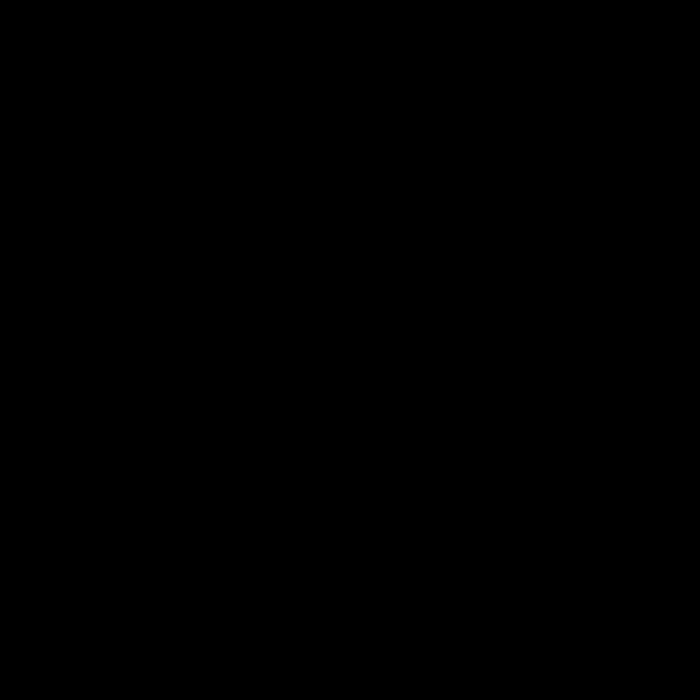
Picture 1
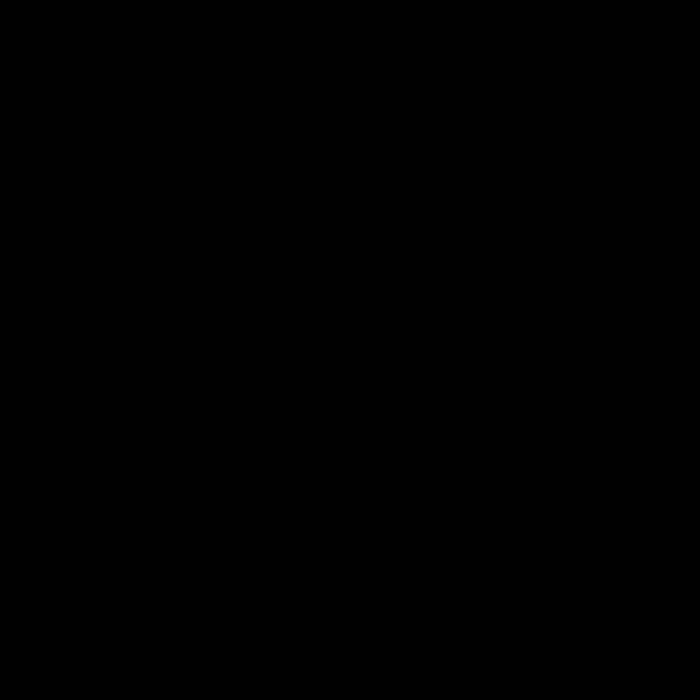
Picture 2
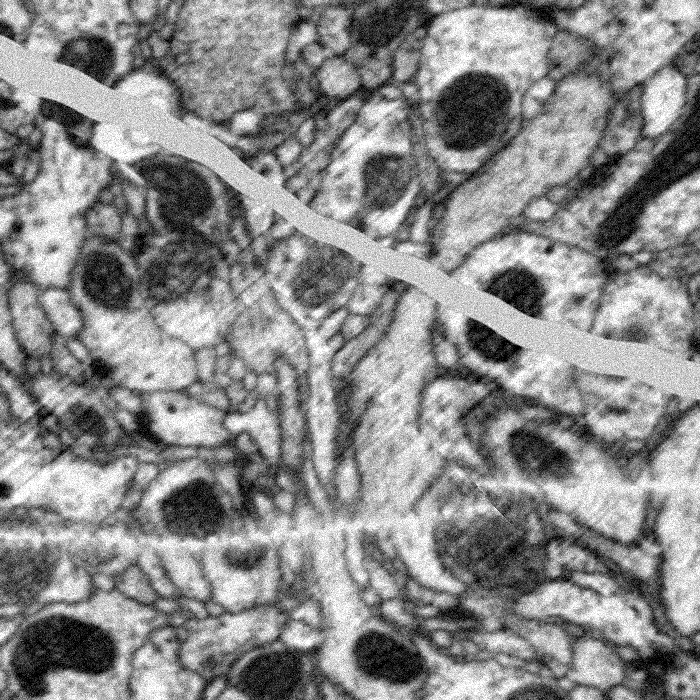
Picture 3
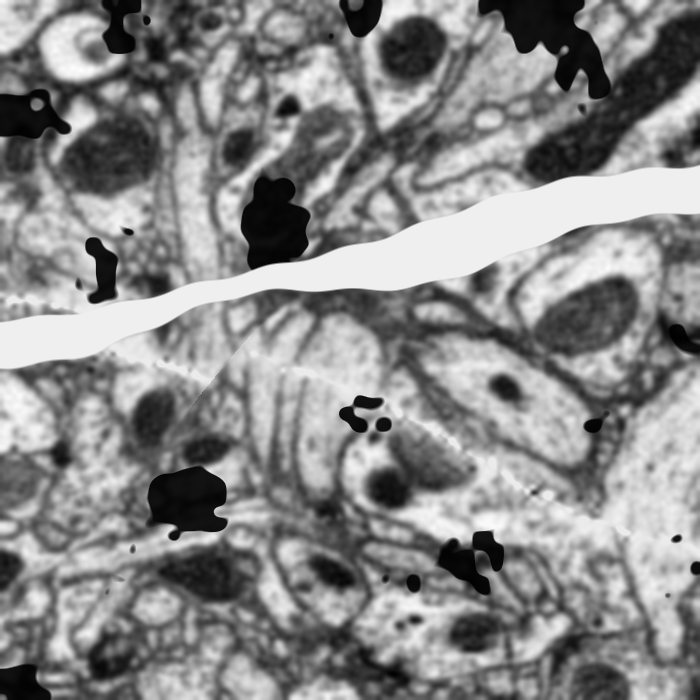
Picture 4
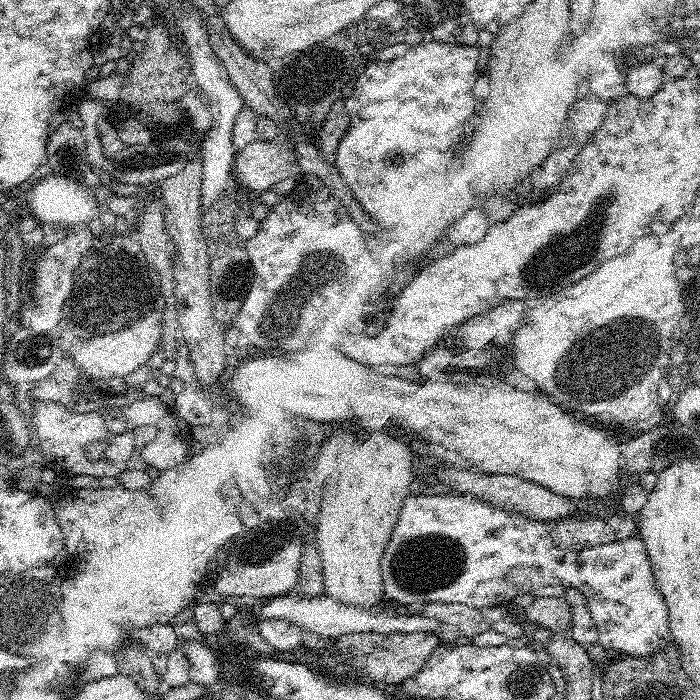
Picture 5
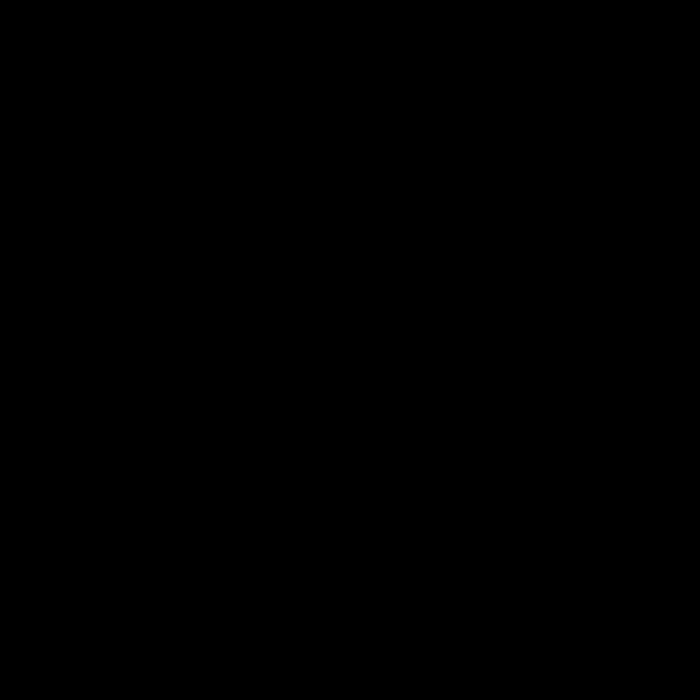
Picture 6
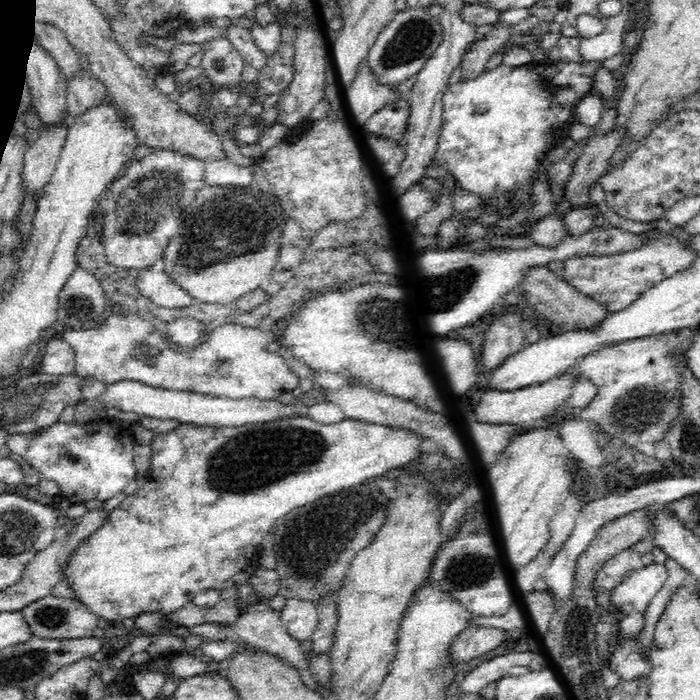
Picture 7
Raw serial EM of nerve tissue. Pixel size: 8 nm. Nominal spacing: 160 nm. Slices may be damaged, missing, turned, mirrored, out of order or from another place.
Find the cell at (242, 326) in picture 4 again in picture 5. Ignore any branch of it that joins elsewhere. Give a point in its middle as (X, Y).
(176, 490)

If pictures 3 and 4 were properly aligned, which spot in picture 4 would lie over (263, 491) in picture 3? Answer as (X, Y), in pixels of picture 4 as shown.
(227, 386)

